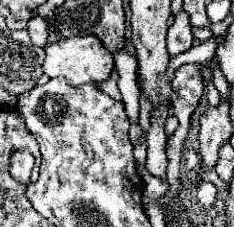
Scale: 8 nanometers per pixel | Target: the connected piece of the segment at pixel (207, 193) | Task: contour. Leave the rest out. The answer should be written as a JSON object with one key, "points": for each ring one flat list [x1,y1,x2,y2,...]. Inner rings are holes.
{"points":[[201,182,201,184,199,184,197,196,199,196,199,202,201,202,205,208,211,208,211,206,215,204,215,194,217,194,217,188,215,188,213,184,209,184,209,182]]}

